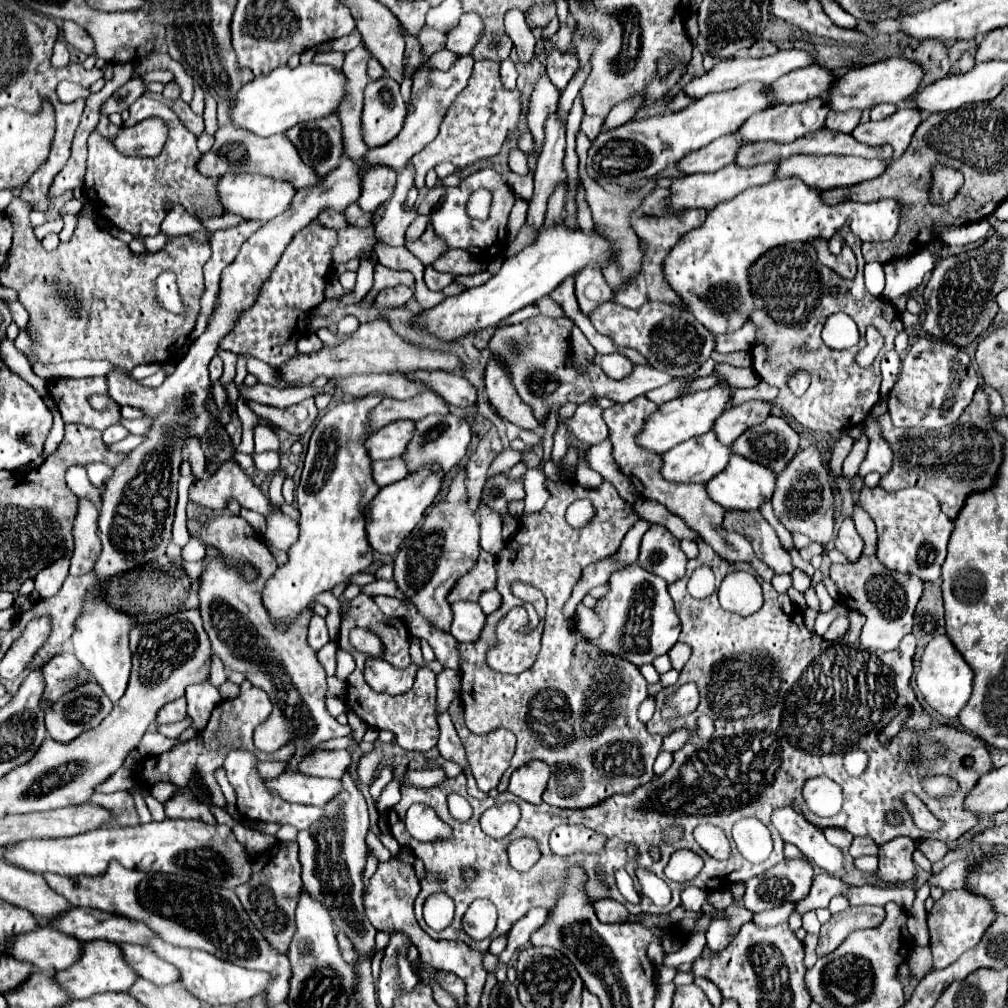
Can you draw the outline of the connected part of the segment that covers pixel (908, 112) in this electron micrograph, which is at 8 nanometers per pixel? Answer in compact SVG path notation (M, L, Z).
M903 106L885 120L859 124L851 132L851 136L855 136L855 140L861 144L869 144L871 148L883 148L887 144L893 146L893 156L889 158L889 162L893 162L905 152L921 120L923 120L923 114L919 110Z

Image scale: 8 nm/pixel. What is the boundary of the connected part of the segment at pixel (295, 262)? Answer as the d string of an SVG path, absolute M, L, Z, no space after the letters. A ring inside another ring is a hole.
M313 220L313 224L297 232L289 242L289 246L285 248L285 252L281 254L277 270L273 270L267 282L261 286L259 300L255 300L255 304L239 316L237 328L233 328L219 342L221 348L237 354L247 352L249 356L259 358L273 368L293 358L297 354L295 344L307 330L307 310L311 314L311 310L325 300L323 288L329 276L327 272L331 266L331 248L335 244L337 244L335 230L321 226L319 220ZM301 274L305 274L305 278L301 278Z

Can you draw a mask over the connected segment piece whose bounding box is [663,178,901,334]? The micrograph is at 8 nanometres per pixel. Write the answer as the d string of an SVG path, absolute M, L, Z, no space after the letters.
M799 178L771 180L709 210L703 226L687 232L671 248L663 260L663 274L683 306L709 332L735 332L749 320L755 308L749 288L749 268L759 256L789 242L809 242L817 236L829 240L847 220L849 230L863 242L885 242L895 236L899 214L901 204L891 198L869 204L845 202L839 206L827 206L821 202L821 194L805 186Z

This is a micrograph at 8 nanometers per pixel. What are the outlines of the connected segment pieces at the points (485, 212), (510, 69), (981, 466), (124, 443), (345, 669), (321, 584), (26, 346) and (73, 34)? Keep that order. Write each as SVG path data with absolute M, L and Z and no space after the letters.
M477 190L469 198L469 214L473 218L485 220L489 216L489 206L491 206L491 192L489 190Z
M507 58L505 62L501 62L501 82L507 90L515 90L515 80L517 80L515 64L511 62L511 58Z
M983 390L975 392L973 402L957 420L959 426L971 426L973 430L939 430L937 434L927 430L925 436L925 432L921 434L919 428L893 426L889 414L883 414L879 418L879 424L883 428L883 438L893 450L893 466L889 474L879 480L881 488L889 492L903 490L907 486L925 488L941 502L941 508L949 516L949 520L955 520L971 494L985 492L995 486L1003 460L1005 438L995 432L989 420L989 396Z
M128 435L123 440L109 446L112 452L119 453L119 449L134 449L144 440L143 436Z
M333 640L333 644L337 646L337 678L339 678L339 680L345 680L345 678L353 672L353 668L355 668L355 660L353 660L351 654L343 652L343 648L339 646L337 640Z
M371 394L337 404L321 416L311 434L297 488L301 512L297 544L289 548L289 560L279 566L263 586L263 604L273 626L281 632L285 632L305 608L311 608L317 594L349 582L353 574L363 572L373 562L373 550L365 536L365 508L379 492L379 486L371 478L371 458L363 444L367 438L367 416L381 400L379 394Z
M25 330L19 332L19 336L17 336L17 340L15 340L15 348L27 356L27 360L29 360L31 366L37 362L35 356L31 354L31 338L29 338L29 334L27 334Z
M65 20L62 26L65 41L88 56L94 56L95 45L88 33L79 25L70 20Z

